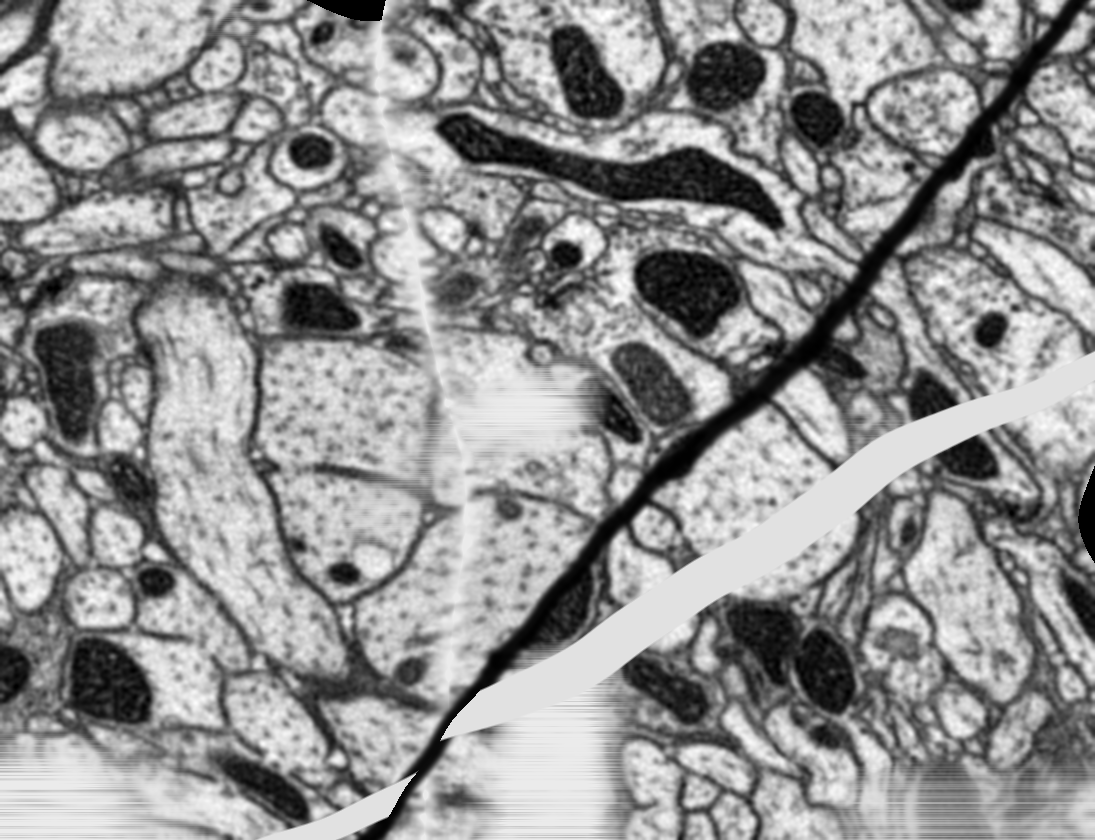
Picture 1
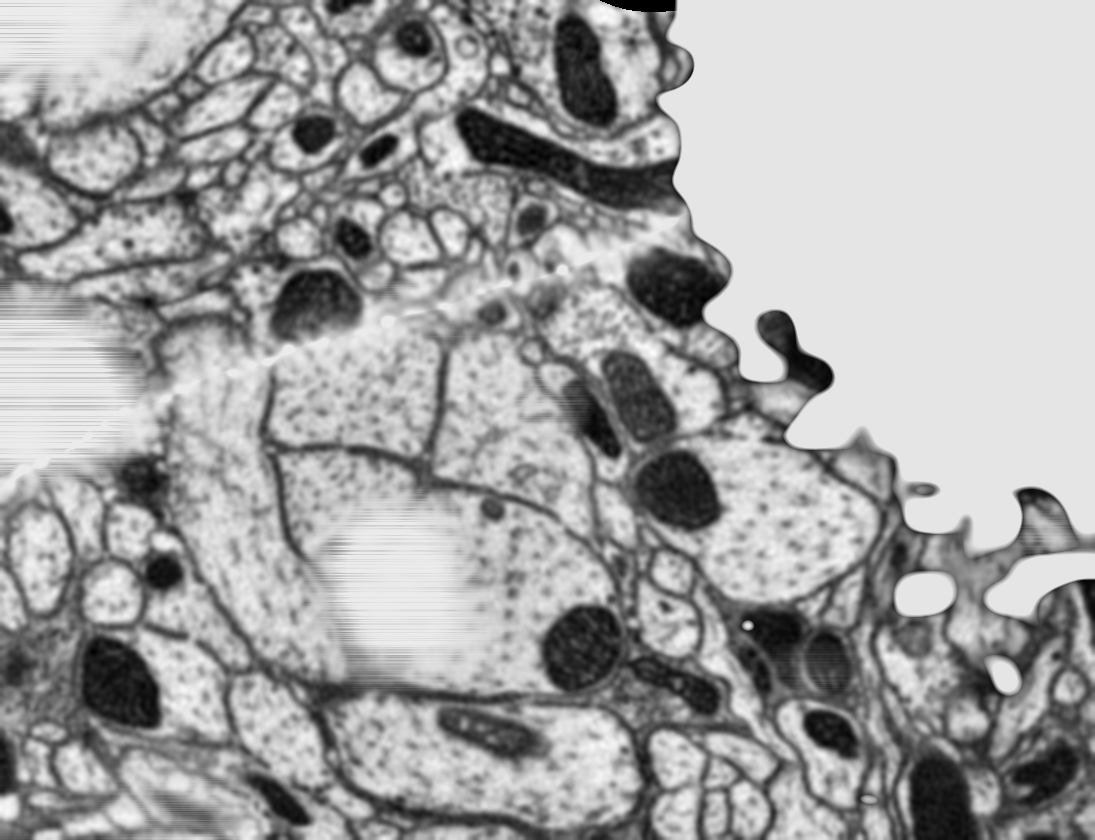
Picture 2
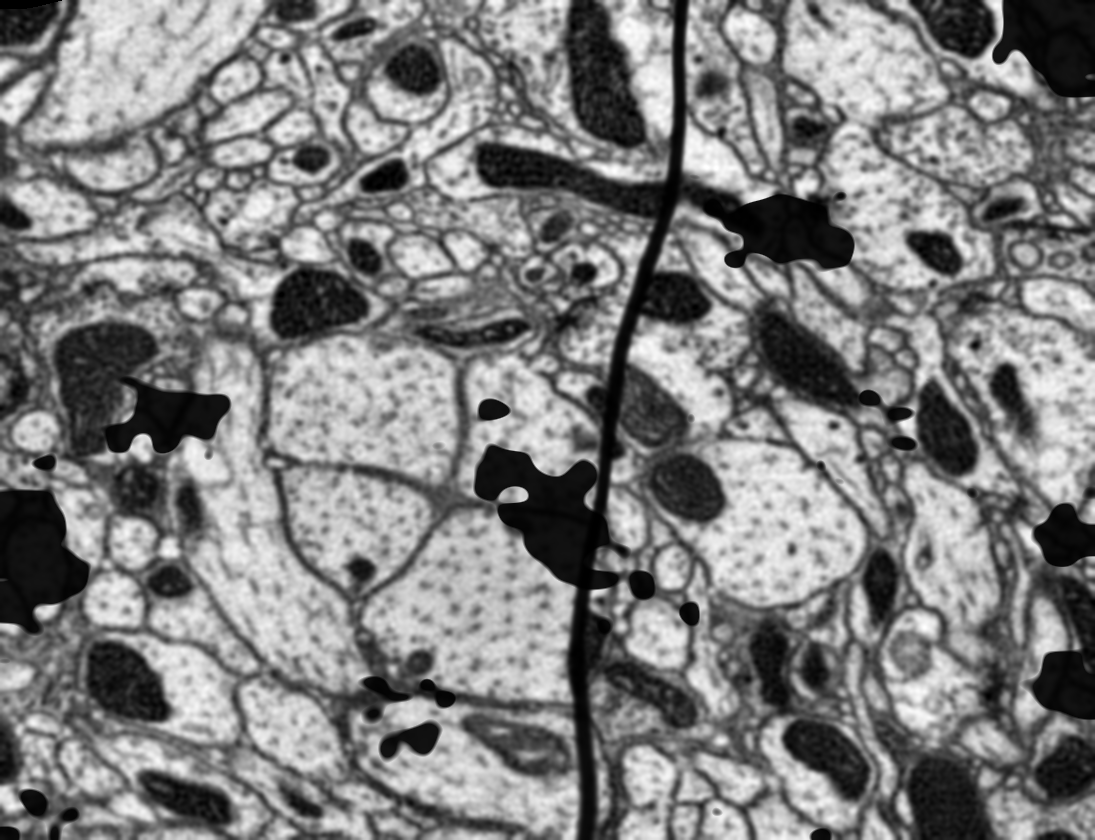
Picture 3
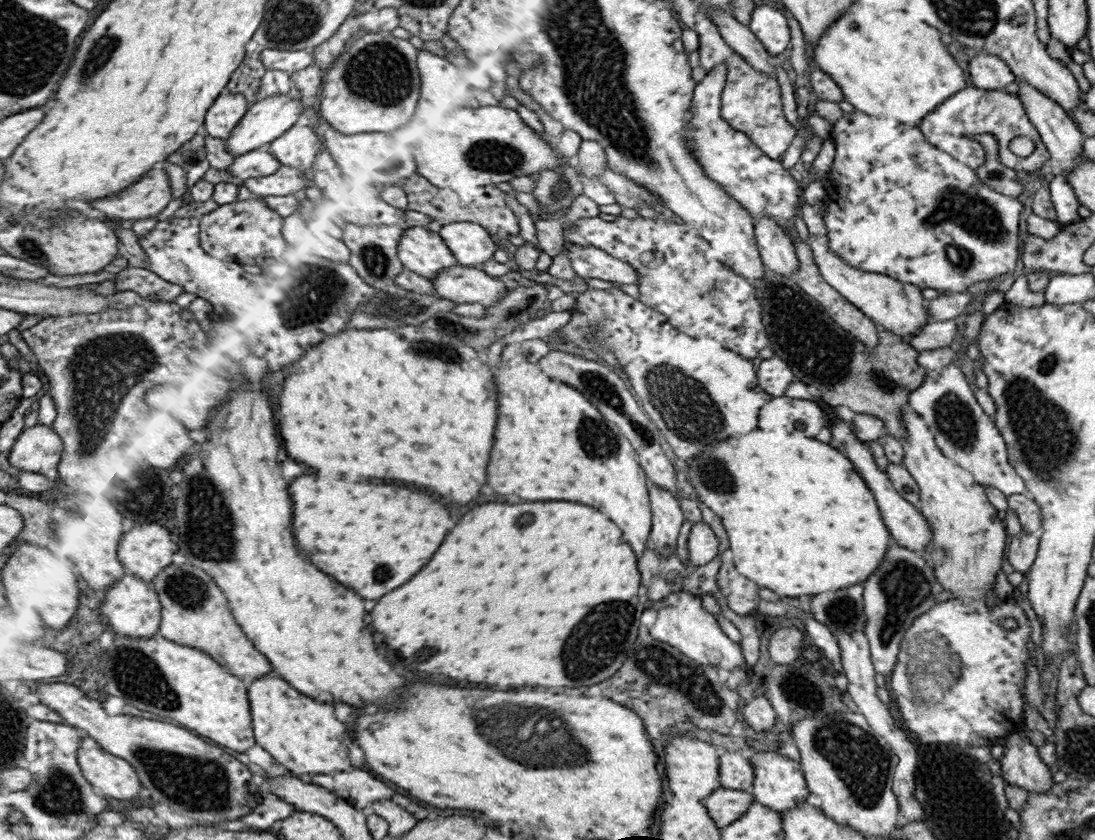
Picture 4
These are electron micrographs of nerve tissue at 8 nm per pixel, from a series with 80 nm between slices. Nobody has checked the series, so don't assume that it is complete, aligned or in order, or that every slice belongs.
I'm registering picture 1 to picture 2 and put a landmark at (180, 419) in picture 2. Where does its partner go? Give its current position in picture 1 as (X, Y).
(167, 425)

